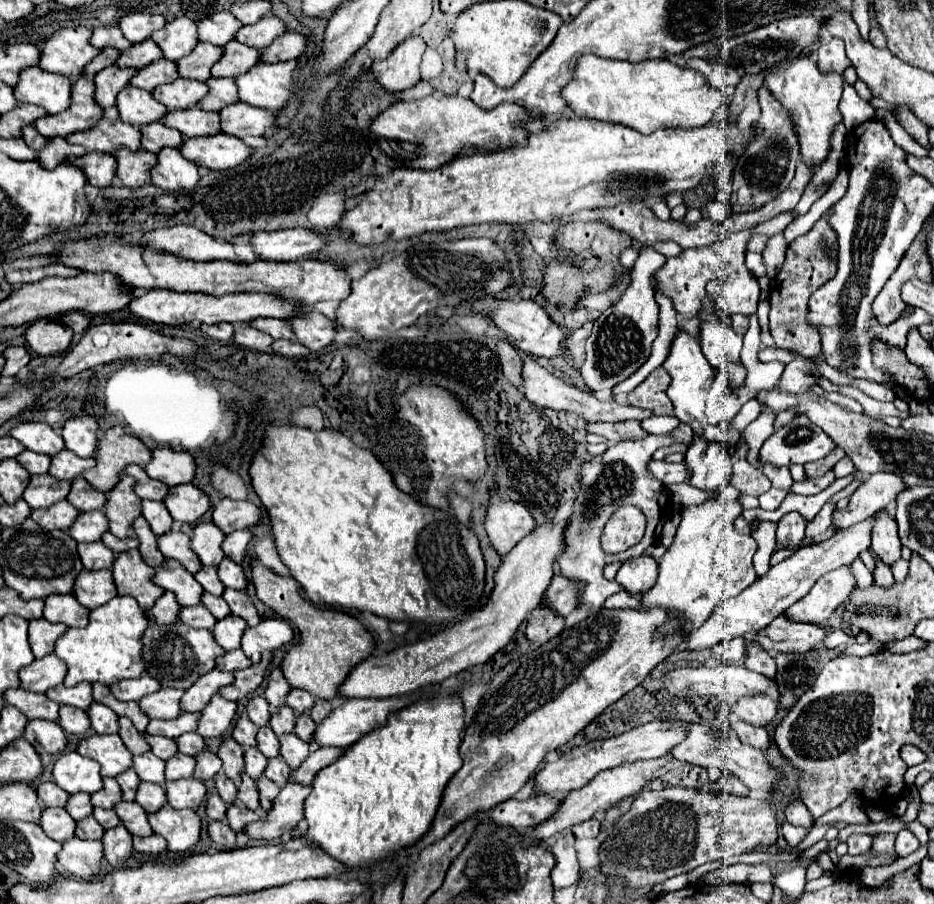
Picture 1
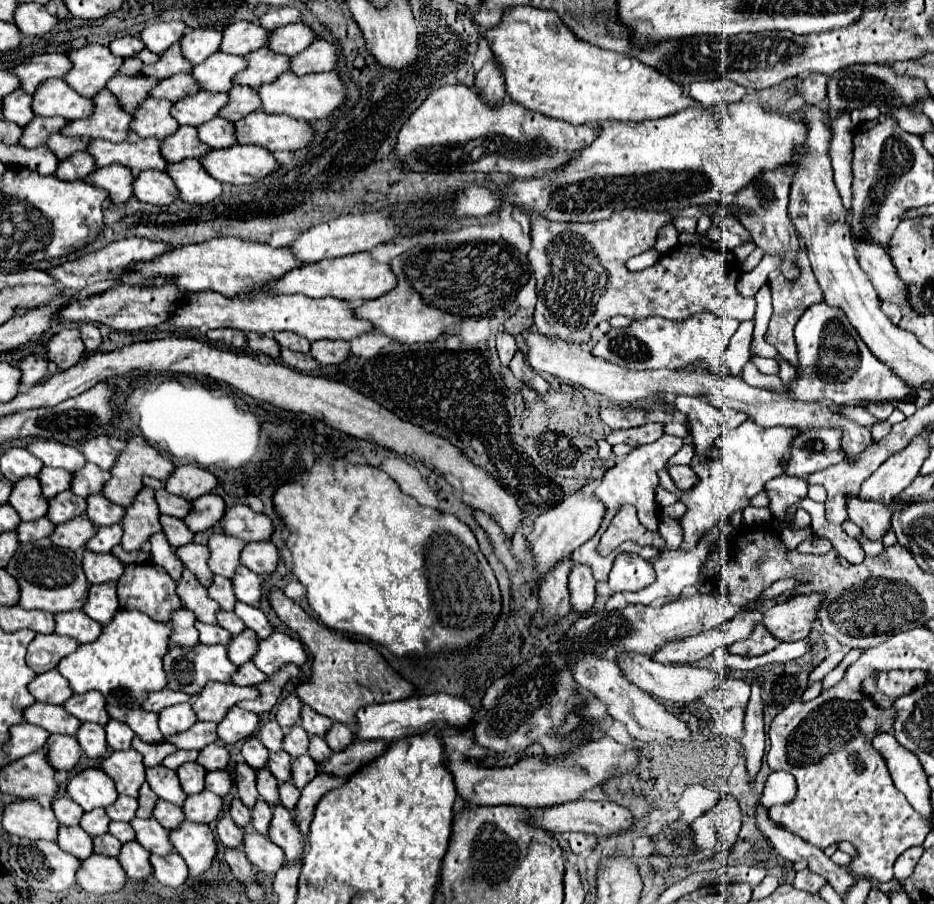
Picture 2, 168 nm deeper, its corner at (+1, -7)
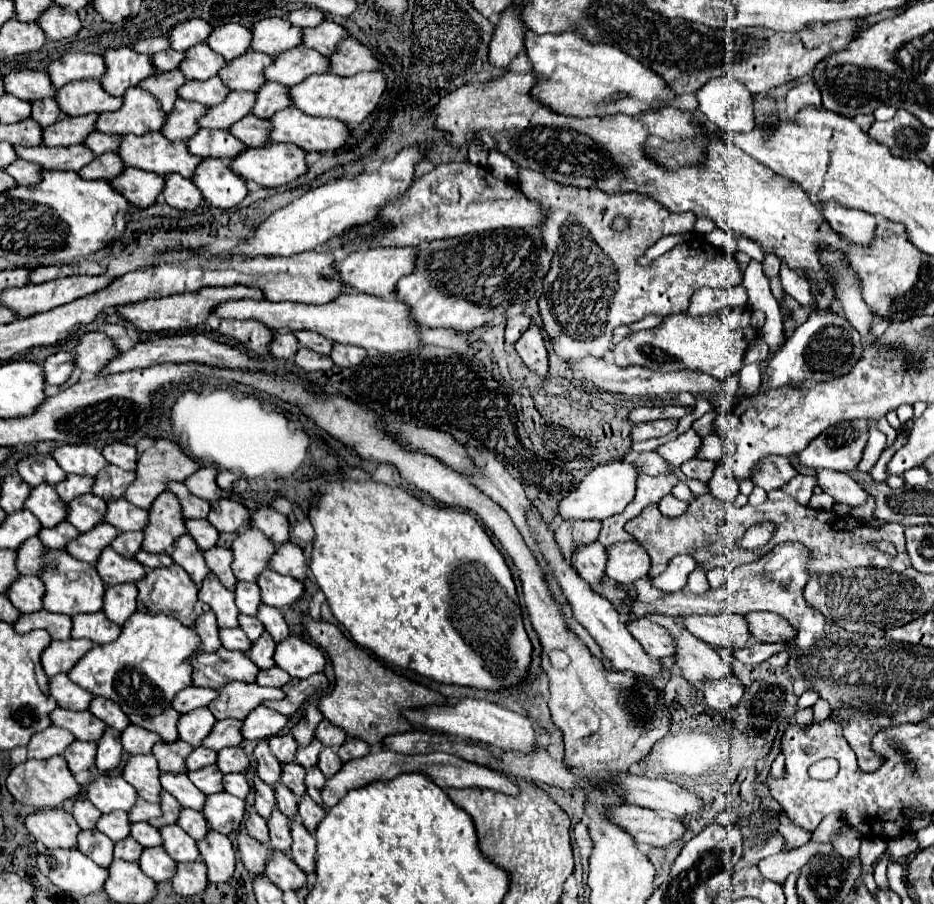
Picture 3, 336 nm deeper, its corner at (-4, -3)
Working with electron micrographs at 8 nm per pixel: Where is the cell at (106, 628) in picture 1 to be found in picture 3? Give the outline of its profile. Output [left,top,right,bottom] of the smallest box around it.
[68,614,200,716]

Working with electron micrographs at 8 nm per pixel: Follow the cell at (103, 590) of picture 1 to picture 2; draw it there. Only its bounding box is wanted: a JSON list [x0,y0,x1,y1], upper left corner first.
[83,582,119,624]

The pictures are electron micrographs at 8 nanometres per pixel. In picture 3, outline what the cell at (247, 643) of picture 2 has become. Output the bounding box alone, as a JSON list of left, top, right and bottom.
[248,634,276,670]

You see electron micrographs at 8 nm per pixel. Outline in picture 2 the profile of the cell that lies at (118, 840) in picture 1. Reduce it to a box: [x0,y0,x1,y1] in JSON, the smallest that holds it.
[117,842,151,880]

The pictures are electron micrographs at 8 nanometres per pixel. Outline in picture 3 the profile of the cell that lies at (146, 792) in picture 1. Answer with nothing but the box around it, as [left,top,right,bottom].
[178,808,208,840]

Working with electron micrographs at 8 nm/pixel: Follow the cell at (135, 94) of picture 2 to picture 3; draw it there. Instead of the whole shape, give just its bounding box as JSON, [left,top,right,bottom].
[140,70,188,112]

